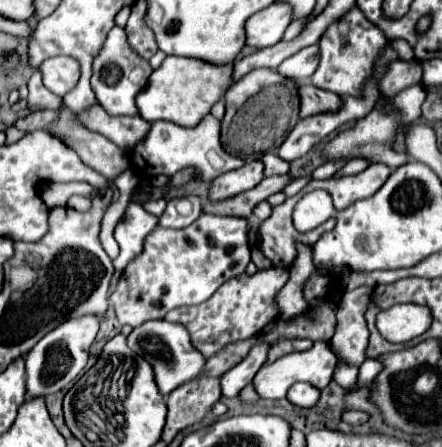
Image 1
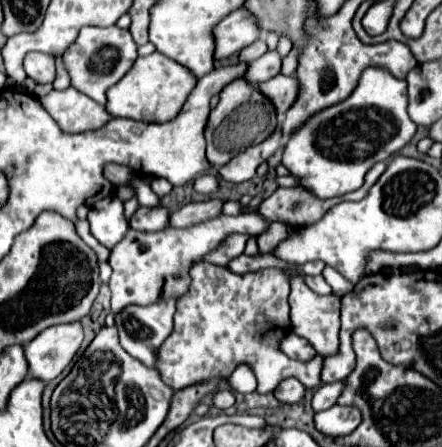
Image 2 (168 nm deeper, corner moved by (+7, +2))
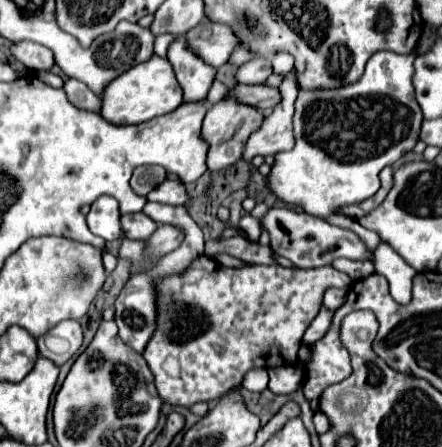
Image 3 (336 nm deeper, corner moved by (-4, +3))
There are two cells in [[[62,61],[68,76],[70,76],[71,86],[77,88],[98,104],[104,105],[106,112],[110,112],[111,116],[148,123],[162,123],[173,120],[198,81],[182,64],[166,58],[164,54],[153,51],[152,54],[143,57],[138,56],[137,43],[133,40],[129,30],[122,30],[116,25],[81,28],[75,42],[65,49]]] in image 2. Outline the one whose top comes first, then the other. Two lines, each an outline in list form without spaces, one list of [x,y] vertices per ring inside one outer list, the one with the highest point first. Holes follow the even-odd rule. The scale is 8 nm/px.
[[[116,25],[81,28],[75,42],[67,47],[62,55],[71,86],[101,105],[107,103],[108,88],[117,85],[117,82],[133,67],[136,58],[138,58],[138,46],[131,33],[128,29],[122,30]]]
[[[153,51],[152,54],[138,56],[133,67],[117,82],[117,85],[108,88],[107,103],[104,106],[106,112],[110,112],[115,118],[130,118],[148,123],[166,122],[177,116],[197,81],[198,79],[194,78],[182,64]]]

